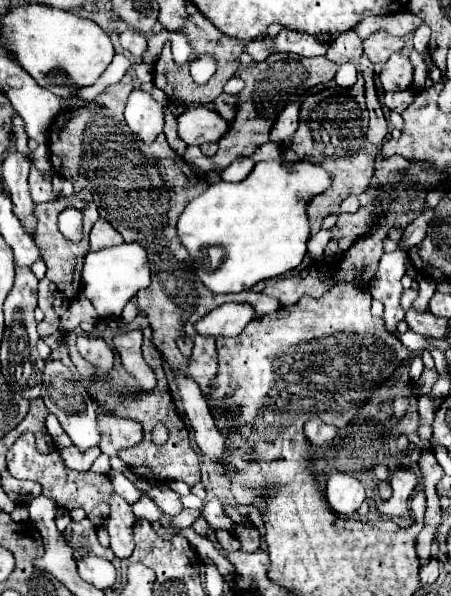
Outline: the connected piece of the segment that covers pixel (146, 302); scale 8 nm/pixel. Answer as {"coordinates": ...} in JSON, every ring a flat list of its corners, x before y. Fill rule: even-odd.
{"coordinates":[[125,74,121,82,105,90,107,106,97,106,97,102,91,102,95,106,79,108,75,114,59,122,57,132,51,132,49,144,55,164,57,156,61,162,55,172,65,176,73,184,75,194,79,194,79,190,89,190,93,194,93,202,99,206,99,216,105,218,123,236,125,242,141,242,149,250,153,282,149,288,137,292,137,302,139,308,147,314,153,328,151,344,161,352,163,360,173,372,183,370,187,378,195,380,205,400,209,402,211,386,217,374,217,352,213,338,195,334,195,322,199,322,203,314,209,314,225,302,249,302,257,308,257,316,271,314,279,310,281,304,275,298,255,290,243,290,243,294,237,296,215,298,215,294,211,294,203,286,203,282,195,278,193,268,189,268,187,264,187,248,177,236,177,220,187,202,197,198,209,184,201,182,185,164,185,160,181,160,169,148,165,134,159,134,151,144,135,140,135,134,131,134,123,118,125,102,131,90,133,80,129,74],[107,138,111,138,111,142],[135,158,141,160,139,166,135,166],[181,334,195,340,191,358,185,358,175,344]]}

